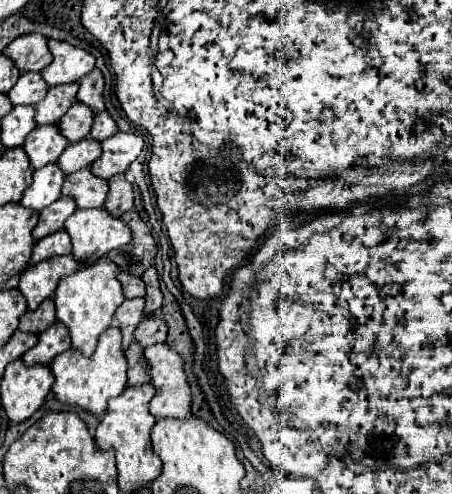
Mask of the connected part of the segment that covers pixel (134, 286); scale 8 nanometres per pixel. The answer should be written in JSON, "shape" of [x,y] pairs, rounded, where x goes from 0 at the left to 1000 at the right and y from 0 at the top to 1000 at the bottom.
{"shape":[[[263,553],[259,565],[263,565],[268,581],[272,581],[277,605],[299,605],[299,601],[321,597],[321,573],[312,569],[312,561],[290,561],[285,553]]]}

